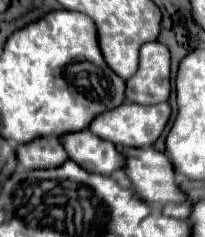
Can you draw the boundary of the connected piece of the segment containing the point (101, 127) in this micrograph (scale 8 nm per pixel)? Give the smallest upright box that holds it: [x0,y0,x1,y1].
[90,104,172,148]

